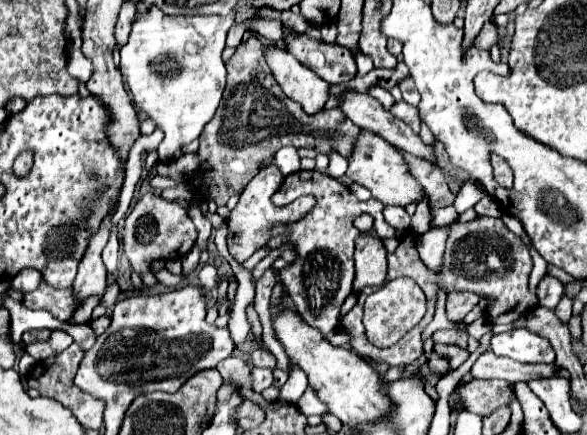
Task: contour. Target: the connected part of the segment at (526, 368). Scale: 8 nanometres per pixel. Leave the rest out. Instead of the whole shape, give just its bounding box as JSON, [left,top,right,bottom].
[471,351,557,385]

